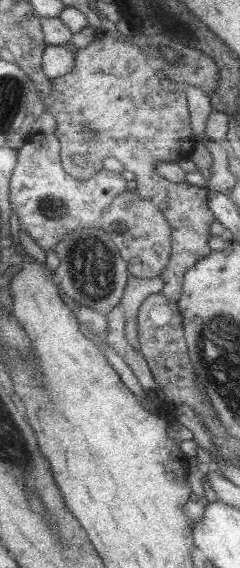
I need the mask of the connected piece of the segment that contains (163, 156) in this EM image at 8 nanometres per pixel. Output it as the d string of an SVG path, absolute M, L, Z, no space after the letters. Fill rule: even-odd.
M135 32L125 41L109 37L106 34L96 33L96 38L84 48L77 49L74 54L74 66L68 74L49 80L52 92L43 96L43 110L53 116L55 129L53 135L59 140L59 155L63 169L76 180L89 179L101 167L101 162L106 157L112 157L123 165L124 174L134 178L135 192L140 198L151 200L163 214L170 227L171 251L166 266L162 268L157 278L164 282L162 290L158 292L168 301L176 303L181 296L183 276L188 268L192 268L195 262L208 256L211 251L207 245L210 237L210 223L215 220L212 211L207 205L207 190L204 194L196 194L196 186L184 183L172 183L172 192L168 190L171 182L160 182L163 178L156 174L154 165L159 162L178 163L181 159L188 159L193 151L198 138L191 129L189 110L187 109L186 93L166 94L160 89L162 80L170 80L174 83L188 83L194 88L200 88L206 96L210 96L216 90L216 76L218 68L216 64L204 56L198 50L192 48L180 48L180 44L168 40L166 36L148 36ZM164 46L176 52L176 62L172 64L166 61ZM71 155L84 156L87 163L84 167L78 167L71 161Z

